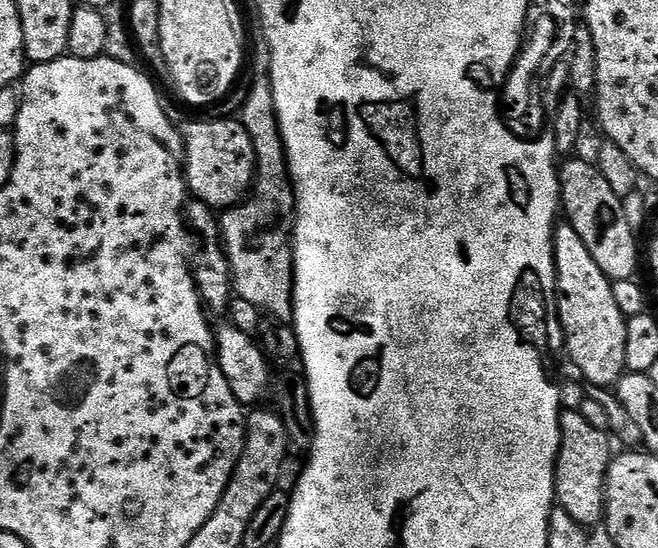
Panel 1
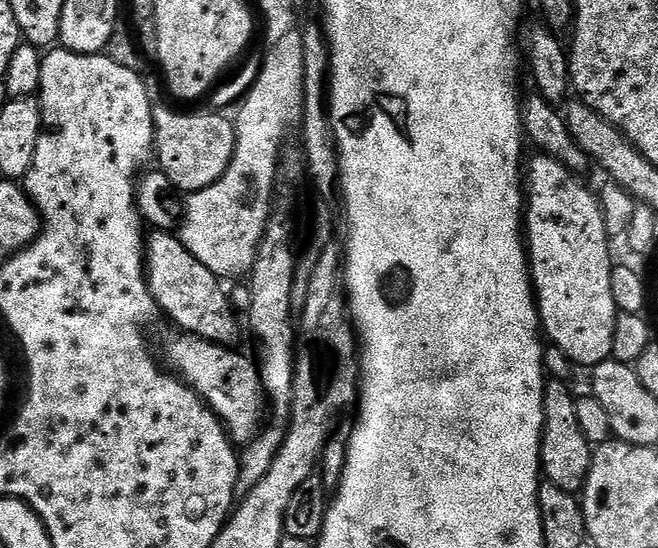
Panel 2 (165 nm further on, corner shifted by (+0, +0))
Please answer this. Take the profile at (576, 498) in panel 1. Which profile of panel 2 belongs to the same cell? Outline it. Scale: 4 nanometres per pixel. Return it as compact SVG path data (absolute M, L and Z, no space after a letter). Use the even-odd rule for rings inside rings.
M549 379L544 390L544 436L540 439L540 462L547 483L562 486L562 490L579 493L592 465L593 445L586 442L578 426L577 397L562 380Z

